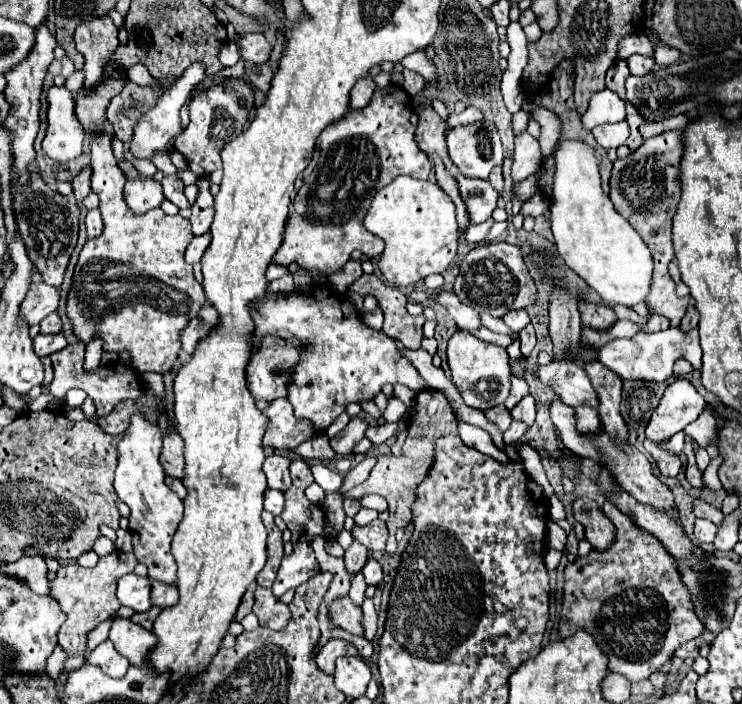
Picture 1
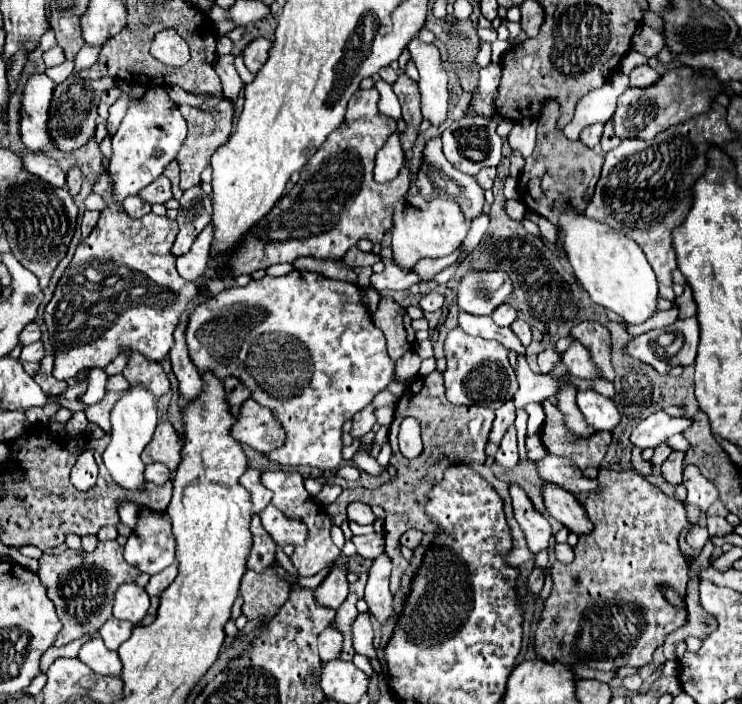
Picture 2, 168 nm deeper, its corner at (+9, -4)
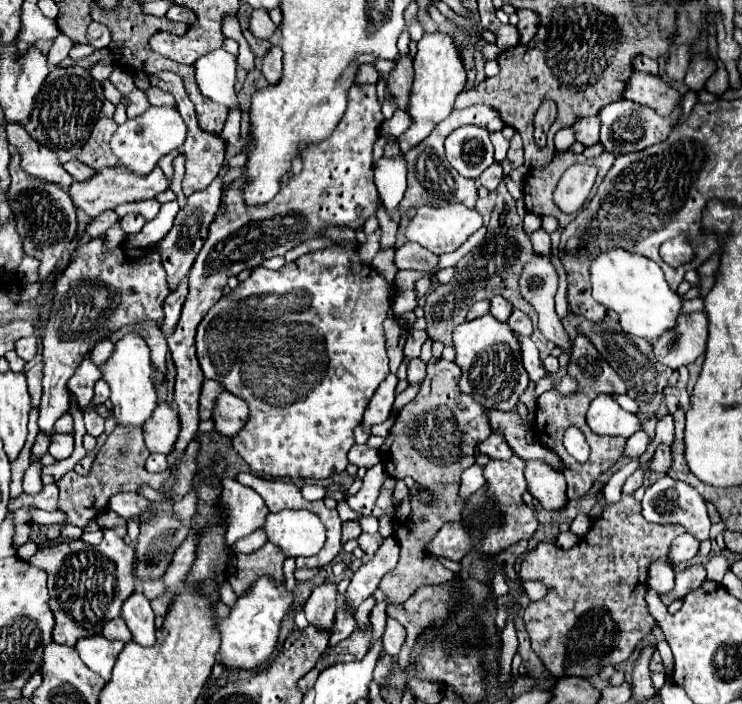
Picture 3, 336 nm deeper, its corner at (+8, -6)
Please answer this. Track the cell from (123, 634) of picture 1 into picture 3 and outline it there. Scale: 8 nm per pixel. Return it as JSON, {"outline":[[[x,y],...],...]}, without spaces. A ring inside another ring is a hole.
{"outline":[[[114,618],[112,622],[108,622],[108,624],[104,626],[102,634],[104,634],[108,640],[122,640],[122,642],[132,640],[132,634],[130,634],[130,630],[124,626],[124,620],[122,620],[122,618]]]}

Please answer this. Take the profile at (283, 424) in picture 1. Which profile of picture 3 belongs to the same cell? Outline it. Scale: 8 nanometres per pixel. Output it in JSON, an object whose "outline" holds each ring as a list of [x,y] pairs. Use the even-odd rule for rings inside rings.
{"outline":[[[224,392],[218,398],[216,410],[214,410],[216,430],[228,438],[234,438],[248,422],[248,414],[250,414],[248,404],[242,398],[238,398],[230,392]]]}

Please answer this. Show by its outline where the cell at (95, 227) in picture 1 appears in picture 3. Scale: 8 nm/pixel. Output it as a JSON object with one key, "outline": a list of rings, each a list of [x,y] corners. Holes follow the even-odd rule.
{"outline":[[[106,210],[106,212],[102,212],[102,214],[94,216],[94,218],[90,218],[90,222],[88,222],[88,226],[86,226],[86,234],[88,234],[90,238],[102,236],[116,220],[118,220],[116,212],[114,212],[114,210]]]}

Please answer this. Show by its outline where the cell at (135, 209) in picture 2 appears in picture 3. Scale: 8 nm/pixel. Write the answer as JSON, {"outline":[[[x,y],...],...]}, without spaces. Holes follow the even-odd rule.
{"outline":[[[126,214],[126,216],[120,220],[120,226],[122,226],[122,230],[126,230],[126,234],[140,232],[144,224],[146,224],[146,218],[140,216],[140,214]]]}

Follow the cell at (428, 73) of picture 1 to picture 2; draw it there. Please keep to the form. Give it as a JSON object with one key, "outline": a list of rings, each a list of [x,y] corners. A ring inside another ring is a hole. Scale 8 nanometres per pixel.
{"outline":[[[419,38],[409,44],[411,58],[421,74],[421,114],[431,122],[431,126],[439,126],[447,118],[447,72],[443,68],[441,52],[435,44],[425,44]]]}

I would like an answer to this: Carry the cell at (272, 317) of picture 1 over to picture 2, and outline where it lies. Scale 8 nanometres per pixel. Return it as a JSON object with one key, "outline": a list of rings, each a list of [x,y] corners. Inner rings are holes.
{"outline":[[[293,270],[293,272],[279,276],[279,278],[263,276],[261,280],[251,280],[243,288],[231,286],[231,288],[223,290],[221,294],[213,296],[209,302],[199,304],[189,318],[187,346],[189,346],[189,356],[191,356],[193,364],[199,368],[199,372],[209,370],[221,380],[227,376],[235,376],[251,390],[251,398],[257,404],[271,408],[275,420],[279,420],[283,430],[285,430],[285,442],[283,442],[283,446],[279,446],[277,450],[271,450],[267,454],[269,460],[273,460],[277,464],[285,464],[285,466],[315,466],[319,470],[329,470],[329,472],[337,470],[343,462],[341,436],[343,436],[345,420],[351,420],[353,414],[357,414],[361,408],[371,404],[373,398],[393,382],[393,368],[395,368],[395,364],[389,358],[387,348],[385,348],[385,336],[383,336],[383,332],[379,332],[379,328],[375,328],[373,318],[361,300],[361,288],[357,284],[343,284],[341,280],[331,280],[331,278],[319,276],[317,272],[307,272],[307,270]]]}

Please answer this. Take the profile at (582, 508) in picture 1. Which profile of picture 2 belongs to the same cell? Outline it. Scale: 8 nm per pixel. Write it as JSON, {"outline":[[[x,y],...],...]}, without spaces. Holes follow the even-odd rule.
{"outline":[[[543,482],[541,496],[543,496],[547,512],[555,520],[559,520],[565,528],[575,532],[577,536],[591,530],[591,524],[589,524],[589,520],[585,516],[583,506],[579,504],[579,500],[571,492],[567,492],[565,488],[559,488],[557,484]]]}

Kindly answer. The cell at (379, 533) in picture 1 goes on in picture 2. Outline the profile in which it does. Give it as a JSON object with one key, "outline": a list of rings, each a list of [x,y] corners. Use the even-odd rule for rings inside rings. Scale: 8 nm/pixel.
{"outline":[[[373,532],[367,536],[353,536],[357,553],[364,559],[375,560],[385,550],[383,533]]]}

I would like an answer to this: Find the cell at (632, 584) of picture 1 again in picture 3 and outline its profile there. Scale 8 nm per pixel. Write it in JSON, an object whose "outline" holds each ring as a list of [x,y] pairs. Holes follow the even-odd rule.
{"outline":[[[600,490],[596,494],[596,504],[602,506],[602,514],[592,520],[588,534],[582,536],[576,546],[562,552],[554,544],[544,542],[538,544],[532,552],[526,552],[520,564],[520,576],[524,580],[542,580],[548,586],[548,594],[542,600],[528,604],[528,608],[524,610],[524,622],[532,642],[532,650],[540,656],[542,664],[554,678],[598,676],[604,666],[626,662],[636,650],[636,644],[652,634],[658,624],[648,612],[648,604],[644,600],[648,590],[648,568],[654,562],[664,562],[672,566],[672,560],[668,556],[670,544],[676,536],[686,532],[680,524],[646,522],[642,516],[642,506],[634,500],[632,494],[622,494],[618,502],[610,504]]]}

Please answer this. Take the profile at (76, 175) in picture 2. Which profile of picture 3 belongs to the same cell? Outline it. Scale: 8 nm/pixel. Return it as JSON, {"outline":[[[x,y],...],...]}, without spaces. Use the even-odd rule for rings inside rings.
{"outline":[[[70,160],[70,162],[66,162],[66,164],[64,164],[64,170],[66,170],[76,182],[84,182],[84,180],[92,178],[92,174],[96,174],[90,166],[84,166],[84,164],[78,162],[78,160]]]}

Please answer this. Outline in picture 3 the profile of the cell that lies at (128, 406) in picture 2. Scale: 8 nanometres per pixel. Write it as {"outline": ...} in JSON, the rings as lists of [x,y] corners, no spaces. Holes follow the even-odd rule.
{"outline":[[[126,334],[120,342],[116,342],[112,356],[100,366],[102,378],[110,384],[110,400],[112,414],[118,424],[142,428],[144,422],[152,416],[158,404],[158,392],[154,386],[154,370],[150,364],[150,350],[146,342],[138,334]]]}

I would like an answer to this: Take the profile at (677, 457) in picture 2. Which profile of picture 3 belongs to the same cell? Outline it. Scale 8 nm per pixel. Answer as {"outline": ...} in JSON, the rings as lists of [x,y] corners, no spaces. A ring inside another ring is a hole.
{"outline":[[[658,446],[656,452],[654,452],[654,462],[650,466],[650,470],[654,472],[660,472],[660,474],[666,474],[672,466],[672,452],[670,452],[670,446]]]}

